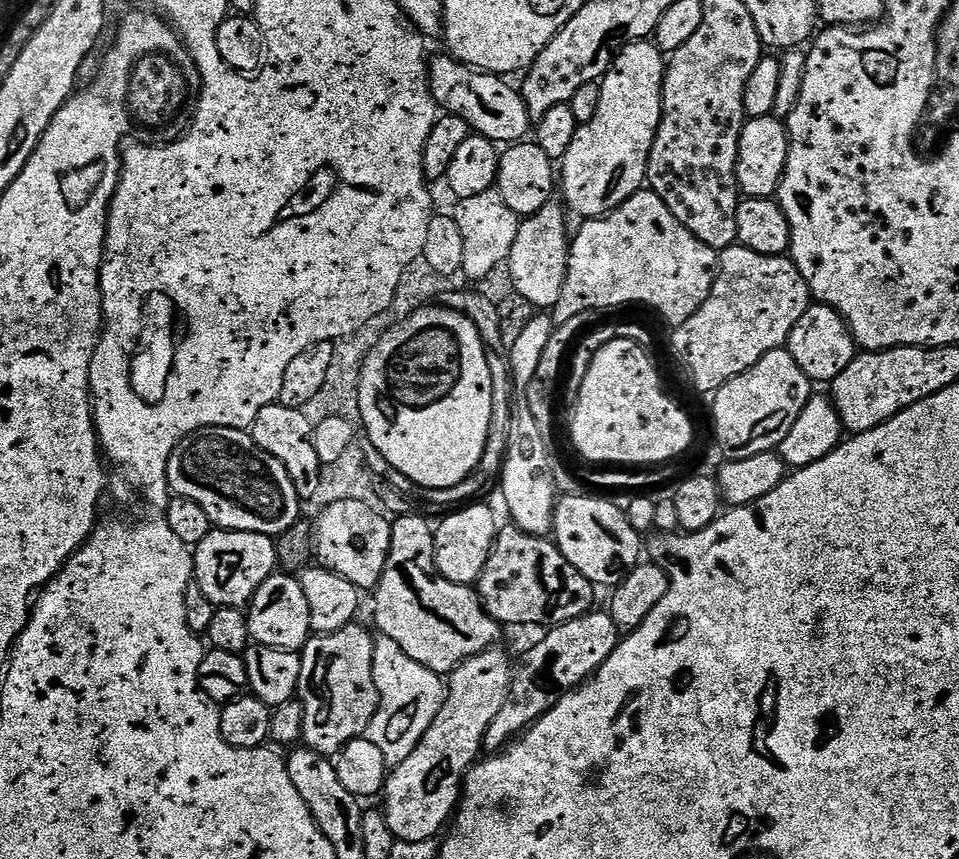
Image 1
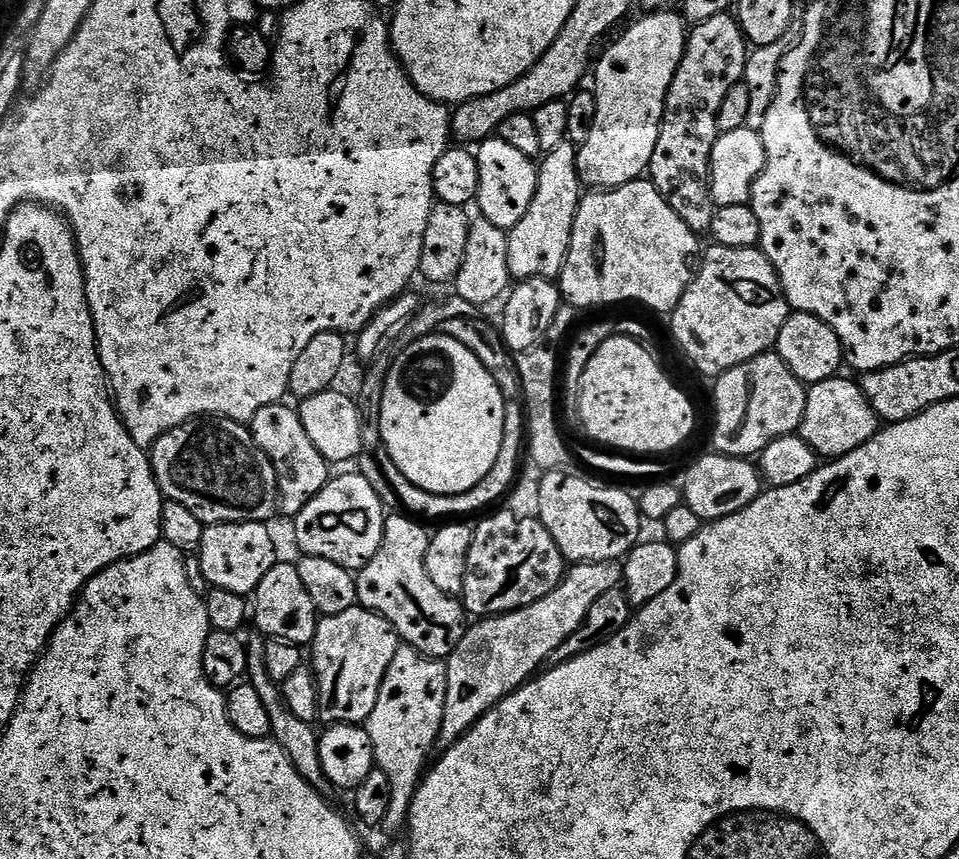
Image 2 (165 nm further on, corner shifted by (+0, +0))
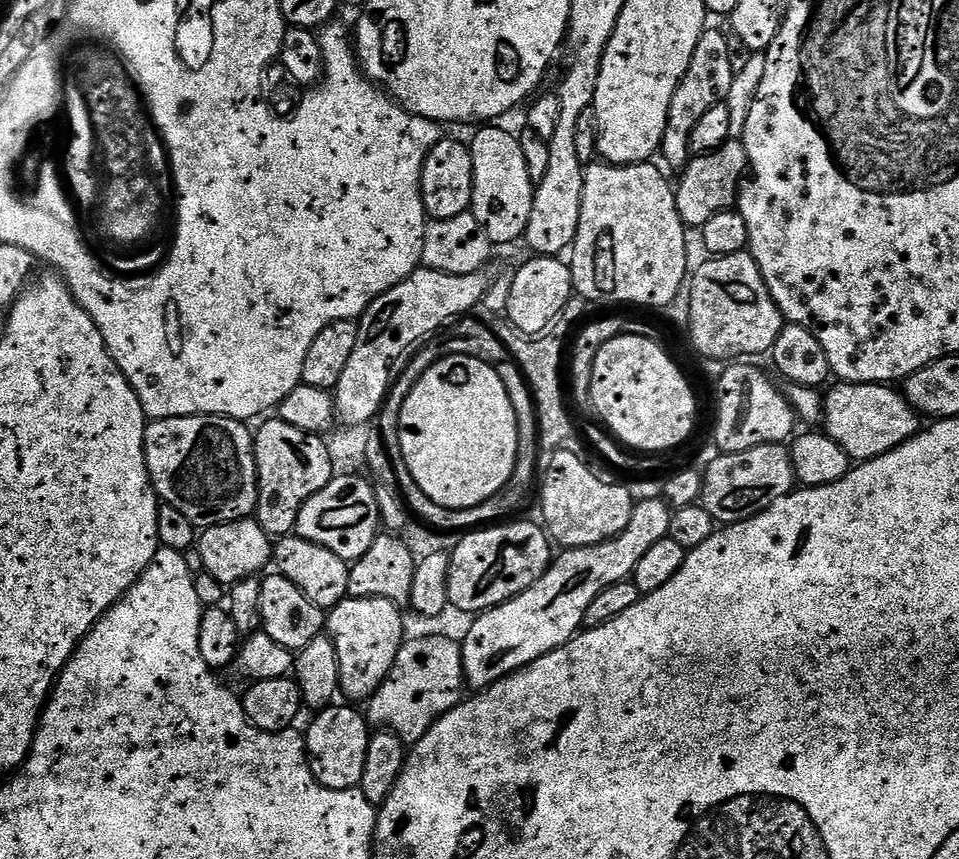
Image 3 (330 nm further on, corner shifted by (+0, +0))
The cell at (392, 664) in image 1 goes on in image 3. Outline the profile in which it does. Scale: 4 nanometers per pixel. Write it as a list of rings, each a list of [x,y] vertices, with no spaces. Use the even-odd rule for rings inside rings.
[[[448,636],[405,639],[404,645],[398,650],[398,658],[394,658],[390,674],[367,701],[367,719],[405,742],[415,742],[424,737],[435,720],[461,703],[460,691],[465,691],[466,685],[460,646],[459,639],[451,640]]]

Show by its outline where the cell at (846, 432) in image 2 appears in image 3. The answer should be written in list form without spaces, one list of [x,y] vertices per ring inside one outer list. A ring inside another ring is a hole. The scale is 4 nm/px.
[[[847,382],[837,383],[837,388],[829,387],[824,396],[824,419],[823,431],[828,433],[829,438],[838,442],[842,450],[846,450],[849,461],[863,462],[873,460],[906,442],[915,436],[922,427],[921,417],[916,409],[908,404],[908,400],[895,387],[887,384],[850,384]]]

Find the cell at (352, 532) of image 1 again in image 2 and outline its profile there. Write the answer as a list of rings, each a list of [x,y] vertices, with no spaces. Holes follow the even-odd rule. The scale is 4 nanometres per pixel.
[[[351,470],[337,478],[329,479],[327,486],[318,493],[306,506],[306,510],[299,512],[294,517],[296,524],[296,544],[299,550],[306,556],[318,558],[330,558],[330,562],[338,562],[338,566],[349,570],[364,568],[378,554],[378,546],[384,537],[384,522],[386,519],[386,507],[374,492],[366,478],[360,476],[356,470]]]

